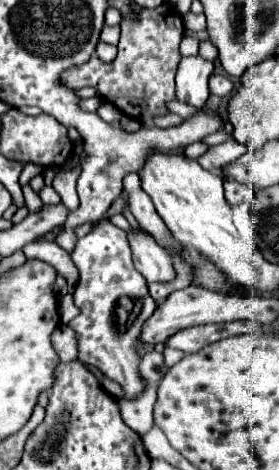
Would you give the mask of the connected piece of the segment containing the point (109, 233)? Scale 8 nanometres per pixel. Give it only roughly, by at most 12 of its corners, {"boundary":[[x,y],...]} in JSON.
{"boundary":[[100,222],[70,256],[78,360],[132,400],[156,310],[128,234]]}

